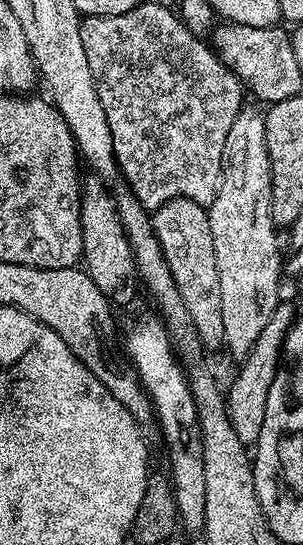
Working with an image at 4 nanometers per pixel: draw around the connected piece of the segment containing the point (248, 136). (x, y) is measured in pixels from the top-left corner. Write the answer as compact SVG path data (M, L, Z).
M246 106L235 117L235 125L227 132L227 145L223 149L223 161L221 162L221 183L217 186L215 201L208 204L209 224L211 225L211 241L215 241L215 265L219 265L219 289L221 290L221 304L223 305L223 333L225 334L224 350L230 351L237 361L244 360L249 350L255 345L259 333L263 333L263 325L271 321L271 313L275 313L279 302L279 281L283 277L283 243L277 240L279 228L271 217L271 157L267 153L267 129L265 128L265 116L259 110Z

